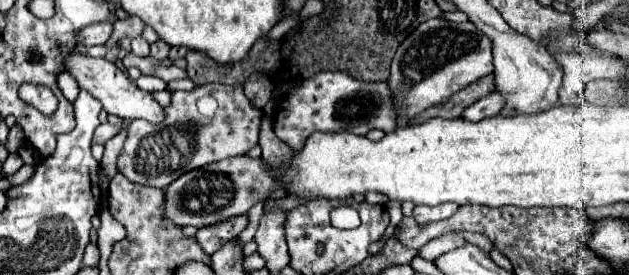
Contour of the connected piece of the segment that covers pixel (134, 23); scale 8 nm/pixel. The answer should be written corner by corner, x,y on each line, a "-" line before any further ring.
128,16
126,20
118,20
114,24
114,34
108,40
108,48
112,48
114,44
118,44
118,40
124,38
124,36
128,36
128,38
140,36
144,28
146,28
146,24
142,24
140,18
136,18
136,16

